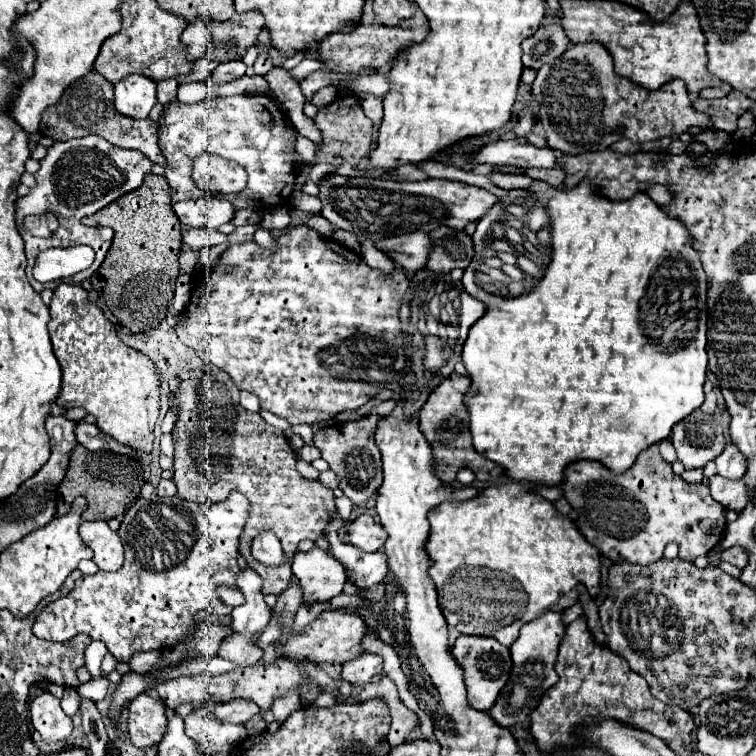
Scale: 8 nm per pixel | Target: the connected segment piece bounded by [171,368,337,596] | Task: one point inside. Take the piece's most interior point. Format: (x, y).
(219, 447)

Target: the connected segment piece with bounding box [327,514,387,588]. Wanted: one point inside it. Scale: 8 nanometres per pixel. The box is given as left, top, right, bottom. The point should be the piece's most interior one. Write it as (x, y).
(365, 570)

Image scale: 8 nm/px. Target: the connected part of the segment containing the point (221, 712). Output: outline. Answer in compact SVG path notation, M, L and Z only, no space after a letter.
M229 700L215 704L215 718L229 724L245 724L253 714L259 712L259 706L251 700Z

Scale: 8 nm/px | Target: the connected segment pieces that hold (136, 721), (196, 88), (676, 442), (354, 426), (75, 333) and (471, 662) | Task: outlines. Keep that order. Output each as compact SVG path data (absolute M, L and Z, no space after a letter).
M139 694L129 704L127 730L137 748L157 746L167 730L165 704L151 694Z
M193 82L193 84L181 84L177 92L179 102L199 102L209 96L209 88L205 82Z
M699 410L691 412L673 428L673 446L685 468L703 468L709 460L715 460L727 444L717 416Z
M371 414L369 418L335 424L315 434L315 446L321 450L321 458L329 462L331 470L339 478L339 488L355 506L363 506L371 498L371 494L377 492L383 480L381 452L373 440L373 430L377 422L379 422L379 416Z
M61 282L55 288L49 310L51 310L51 322L49 322L51 344L63 370L63 384L61 384L61 392L55 404L63 408L81 406L97 418L97 428L103 434L115 438L117 442L125 446L131 446L133 450L151 452L153 428L159 418L159 384L161 384L159 376L155 374L153 362L139 350L121 342L115 326L105 318L103 310L99 310L95 304L87 300L87 292L81 286Z
M459 636L457 642L451 646L453 656L459 660L459 664L465 668L465 686L467 686L467 700L475 710L489 710L493 708L501 688L507 684L511 674L511 656L509 648L499 644L495 638L483 638L483 636Z

